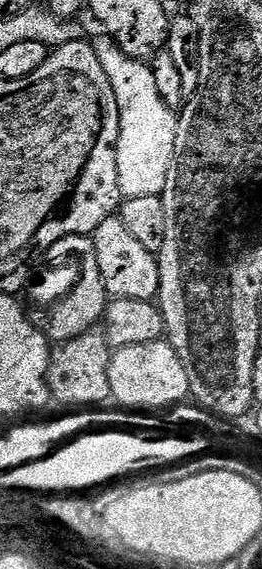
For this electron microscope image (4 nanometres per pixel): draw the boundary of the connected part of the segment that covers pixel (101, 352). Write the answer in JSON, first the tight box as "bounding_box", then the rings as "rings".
{"bounding_box":[47,328,112,408],"rings":[[[99,328],[58,343],[51,351],[51,363],[47,369],[47,387],[51,389],[51,398],[63,406],[75,406],[71,408],[91,408],[87,406],[99,406],[108,401],[111,398],[109,364],[112,353],[106,333]]]}

